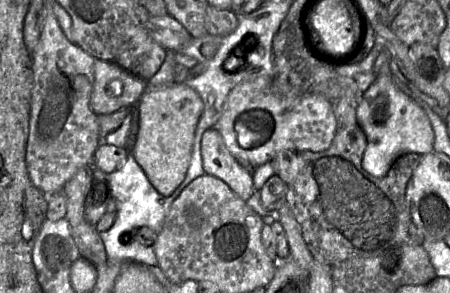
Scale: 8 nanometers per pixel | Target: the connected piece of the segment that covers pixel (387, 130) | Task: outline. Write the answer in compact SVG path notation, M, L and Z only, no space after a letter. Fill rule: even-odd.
M384 63L375 82L363 93L356 110L357 123L367 140L362 167L377 178L385 176L395 159L403 154L424 155L433 151L434 132L428 116L411 98L395 87L393 79L389 63Z

